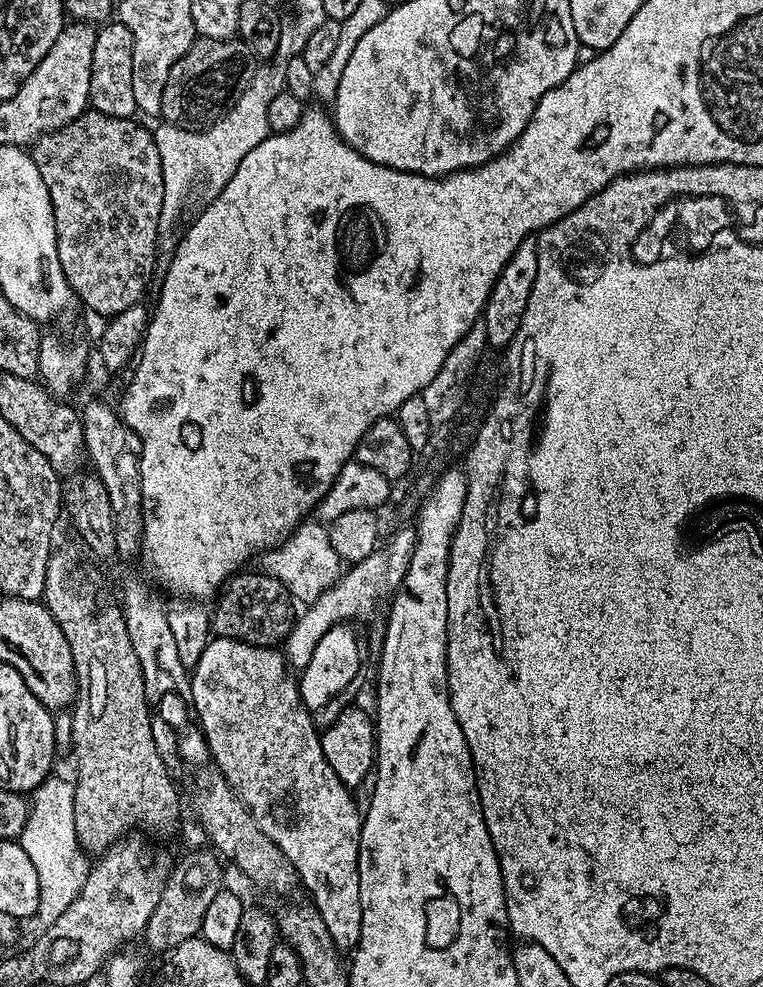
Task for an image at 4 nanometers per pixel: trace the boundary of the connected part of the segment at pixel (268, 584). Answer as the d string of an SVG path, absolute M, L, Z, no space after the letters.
M241 570L228 577L221 587L214 600L216 609L210 612L211 631L222 638L241 640L263 648L283 645L294 621L293 598L278 578L270 578L259 570L248 571Z

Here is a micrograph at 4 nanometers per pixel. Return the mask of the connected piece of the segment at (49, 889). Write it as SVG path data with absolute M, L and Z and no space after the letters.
M49 775L31 793L26 826L18 837L22 850L26 850L26 854L30 854L30 862L34 862L34 870L38 870L38 916L44 919L45 925L54 923L62 914L66 914L66 906L78 898L90 867L89 857L78 842L74 828L75 783L56 775Z

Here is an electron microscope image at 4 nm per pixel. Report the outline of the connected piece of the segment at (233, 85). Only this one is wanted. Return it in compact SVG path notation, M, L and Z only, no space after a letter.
M199 37L170 70L166 90L162 90L160 116L167 123L188 129L210 127L231 110L239 96L250 86L257 65L251 50L239 38L215 40Z

